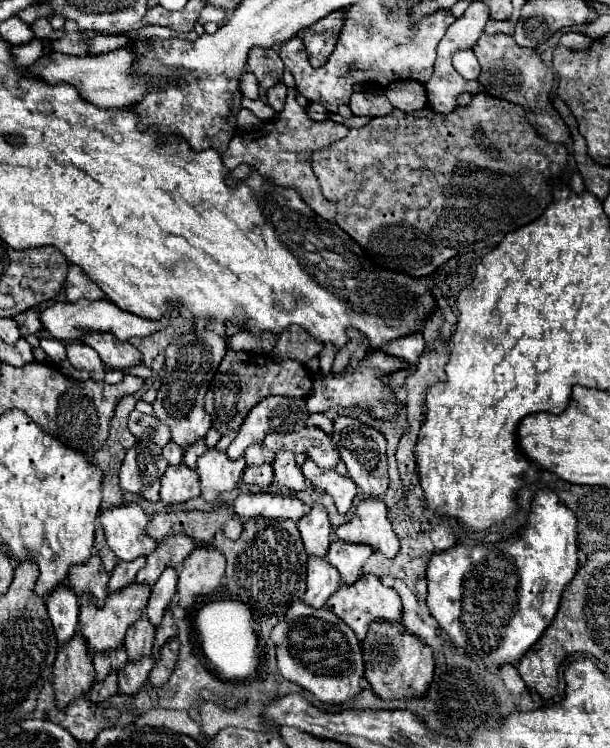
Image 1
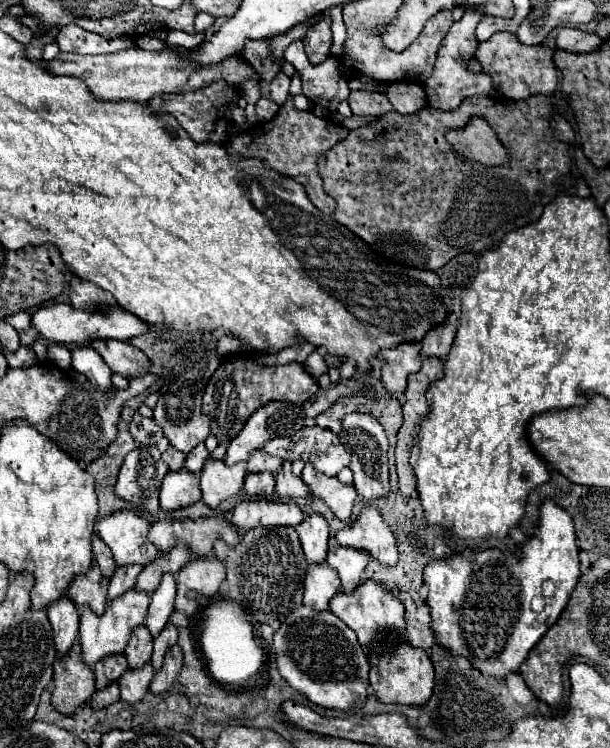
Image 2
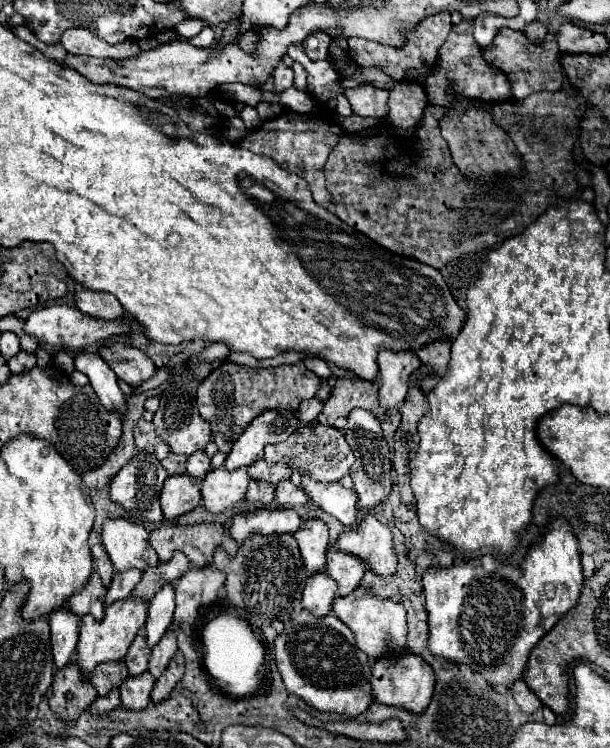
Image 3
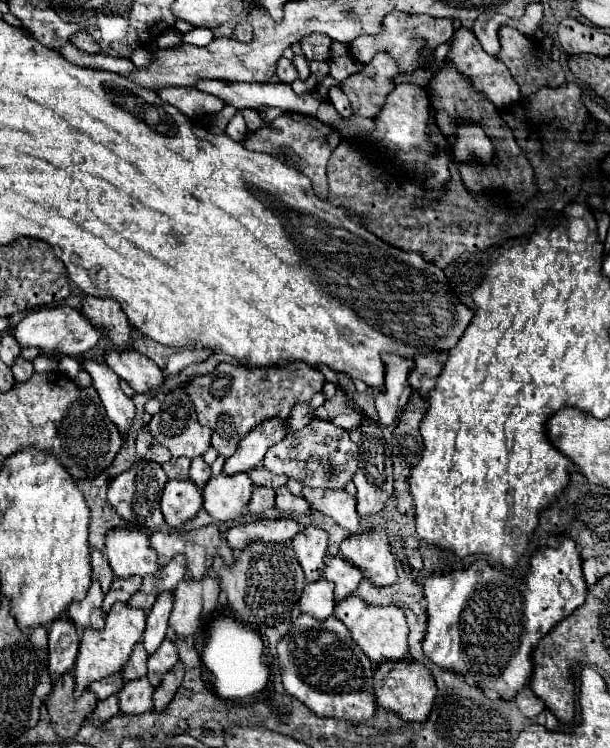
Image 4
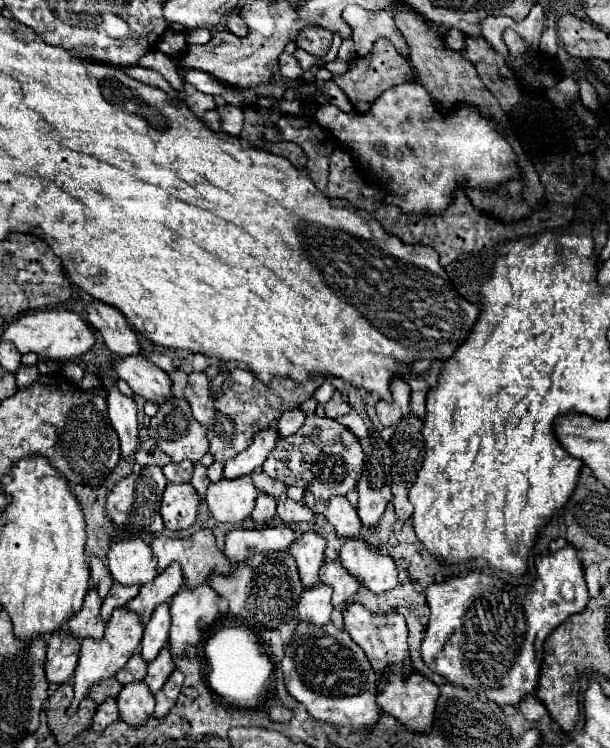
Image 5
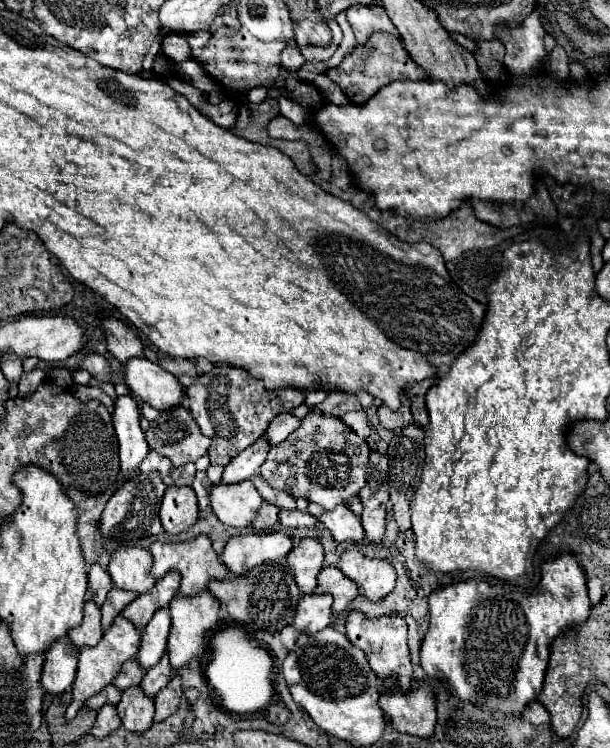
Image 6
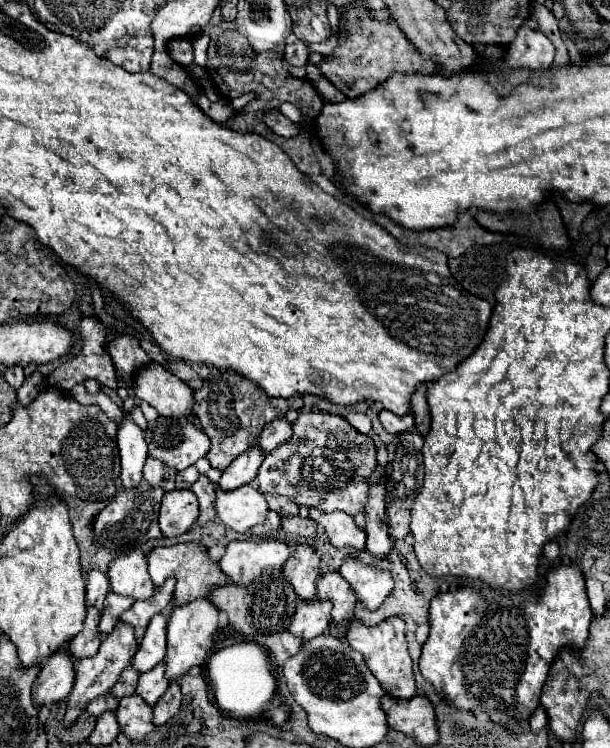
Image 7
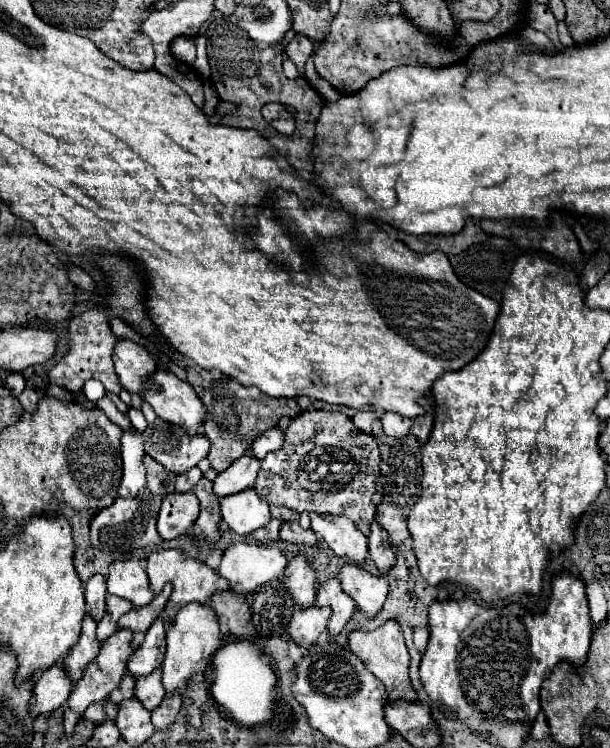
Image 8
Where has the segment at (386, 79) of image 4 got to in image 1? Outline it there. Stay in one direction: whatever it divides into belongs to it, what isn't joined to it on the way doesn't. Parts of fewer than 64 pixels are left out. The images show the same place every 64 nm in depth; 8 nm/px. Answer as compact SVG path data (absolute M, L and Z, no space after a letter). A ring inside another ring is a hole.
M354 92L350 98L350 110L356 116L386 116L394 110L386 96L370 96L364 92Z

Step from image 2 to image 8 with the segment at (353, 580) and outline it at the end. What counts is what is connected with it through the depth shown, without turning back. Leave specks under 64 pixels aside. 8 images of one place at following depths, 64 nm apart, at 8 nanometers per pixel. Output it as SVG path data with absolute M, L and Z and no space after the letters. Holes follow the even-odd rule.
M332 578L326 584L318 586L316 604L320 608L326 608L326 606L332 608L332 616L330 616L330 622L328 622L330 636L338 636L340 634L340 630L350 620L350 616L352 616L352 612L356 608L354 600L340 588L340 580L338 578Z

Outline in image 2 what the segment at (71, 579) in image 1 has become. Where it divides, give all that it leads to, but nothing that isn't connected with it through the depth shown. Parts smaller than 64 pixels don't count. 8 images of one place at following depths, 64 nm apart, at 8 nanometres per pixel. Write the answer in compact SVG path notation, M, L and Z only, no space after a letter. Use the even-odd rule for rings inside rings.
M94 564L90 572L78 576L74 584L68 588L66 596L76 604L76 606L88 606L92 608L98 616L102 616L106 608L106 592L108 592L108 578L104 578Z

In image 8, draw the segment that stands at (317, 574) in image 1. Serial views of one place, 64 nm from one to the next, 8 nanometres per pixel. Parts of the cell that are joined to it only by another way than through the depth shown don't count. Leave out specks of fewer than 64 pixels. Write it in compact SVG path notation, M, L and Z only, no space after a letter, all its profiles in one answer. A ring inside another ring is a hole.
M312 606L308 610L296 608L294 614L292 614L292 620L288 624L290 640L304 650L314 648L320 634L328 626L330 614L332 614L330 608L318 608L318 606Z

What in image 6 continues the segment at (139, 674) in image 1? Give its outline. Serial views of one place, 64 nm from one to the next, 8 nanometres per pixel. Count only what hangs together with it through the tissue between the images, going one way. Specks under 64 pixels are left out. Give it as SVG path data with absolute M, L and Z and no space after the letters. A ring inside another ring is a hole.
M140 686L128 688L122 692L122 700L118 702L118 716L122 726L128 732L146 732L152 726L154 702L146 698Z

